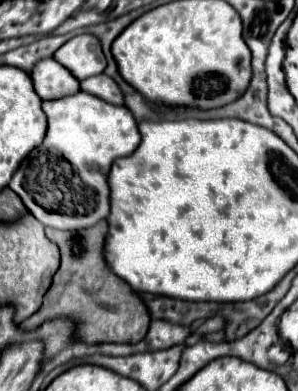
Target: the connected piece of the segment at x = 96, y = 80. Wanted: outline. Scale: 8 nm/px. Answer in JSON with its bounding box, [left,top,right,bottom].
[80,73,124,105]

